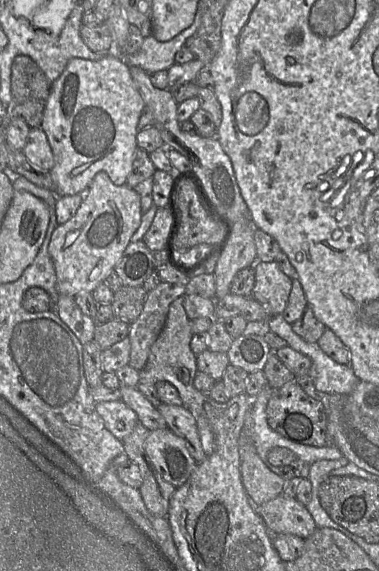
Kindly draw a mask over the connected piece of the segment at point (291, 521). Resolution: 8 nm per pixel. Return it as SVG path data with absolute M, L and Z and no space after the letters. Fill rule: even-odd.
M280 494L276 498L256 506L257 513L272 535L290 534L306 539L317 528L306 506L296 498Z

